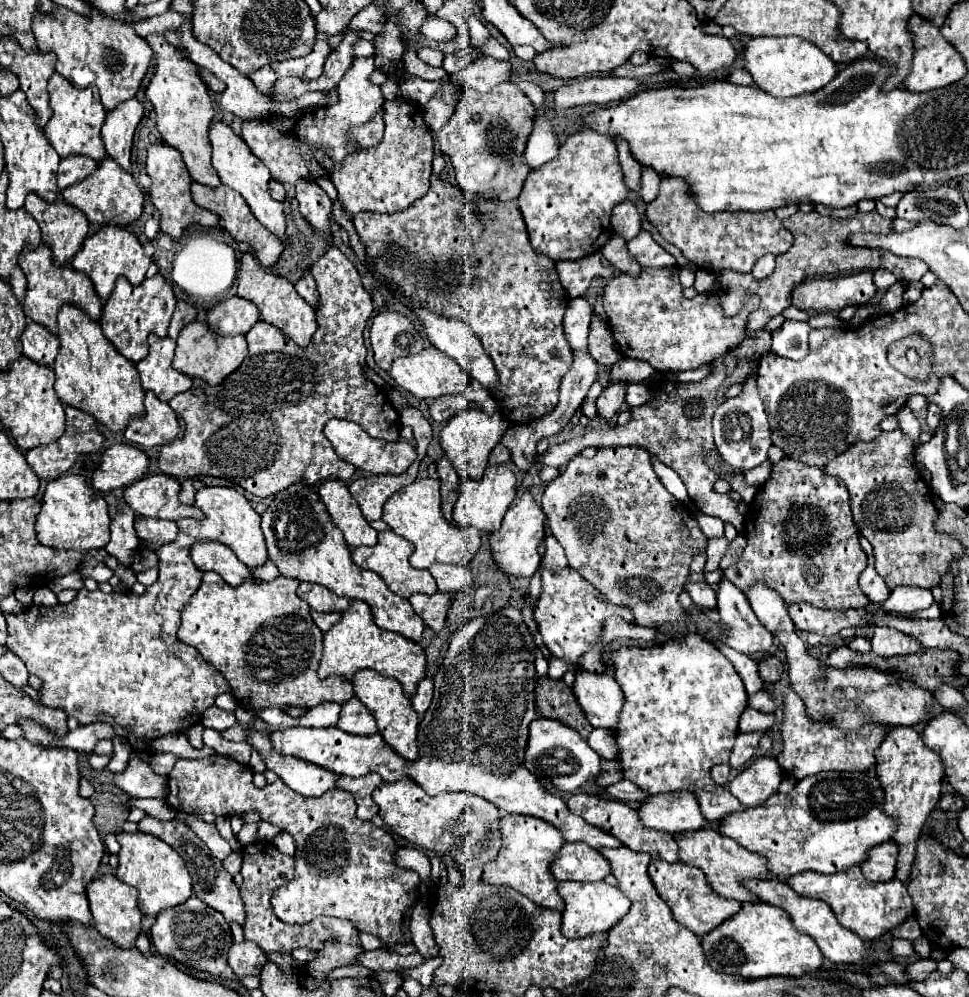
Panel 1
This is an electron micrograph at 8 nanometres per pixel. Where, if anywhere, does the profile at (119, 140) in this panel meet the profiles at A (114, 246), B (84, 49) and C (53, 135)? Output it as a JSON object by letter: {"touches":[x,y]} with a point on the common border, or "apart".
{"A":"apart","B":{"touches":[121,102]},"C":{"touches":[101,137]}}

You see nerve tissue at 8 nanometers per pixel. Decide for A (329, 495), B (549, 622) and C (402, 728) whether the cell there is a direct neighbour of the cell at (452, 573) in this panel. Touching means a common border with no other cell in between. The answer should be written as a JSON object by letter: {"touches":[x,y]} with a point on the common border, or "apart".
{"A":"apart","B":"apart","C":"apart"}

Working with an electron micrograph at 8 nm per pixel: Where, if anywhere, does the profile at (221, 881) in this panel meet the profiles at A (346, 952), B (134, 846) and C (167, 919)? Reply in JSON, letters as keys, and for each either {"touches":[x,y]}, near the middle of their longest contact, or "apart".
{"A":{"touches":[244,906]},"B":{"touches":[175,852]},"C":{"touches":[212,908]}}

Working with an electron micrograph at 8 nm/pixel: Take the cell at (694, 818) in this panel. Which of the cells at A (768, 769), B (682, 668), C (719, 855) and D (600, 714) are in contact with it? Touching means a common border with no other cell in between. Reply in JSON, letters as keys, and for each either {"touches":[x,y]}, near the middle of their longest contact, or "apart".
{"A":"apart","B":{"touches":[684,790]},"C":{"touches":[687,830]},"D":"apart"}

